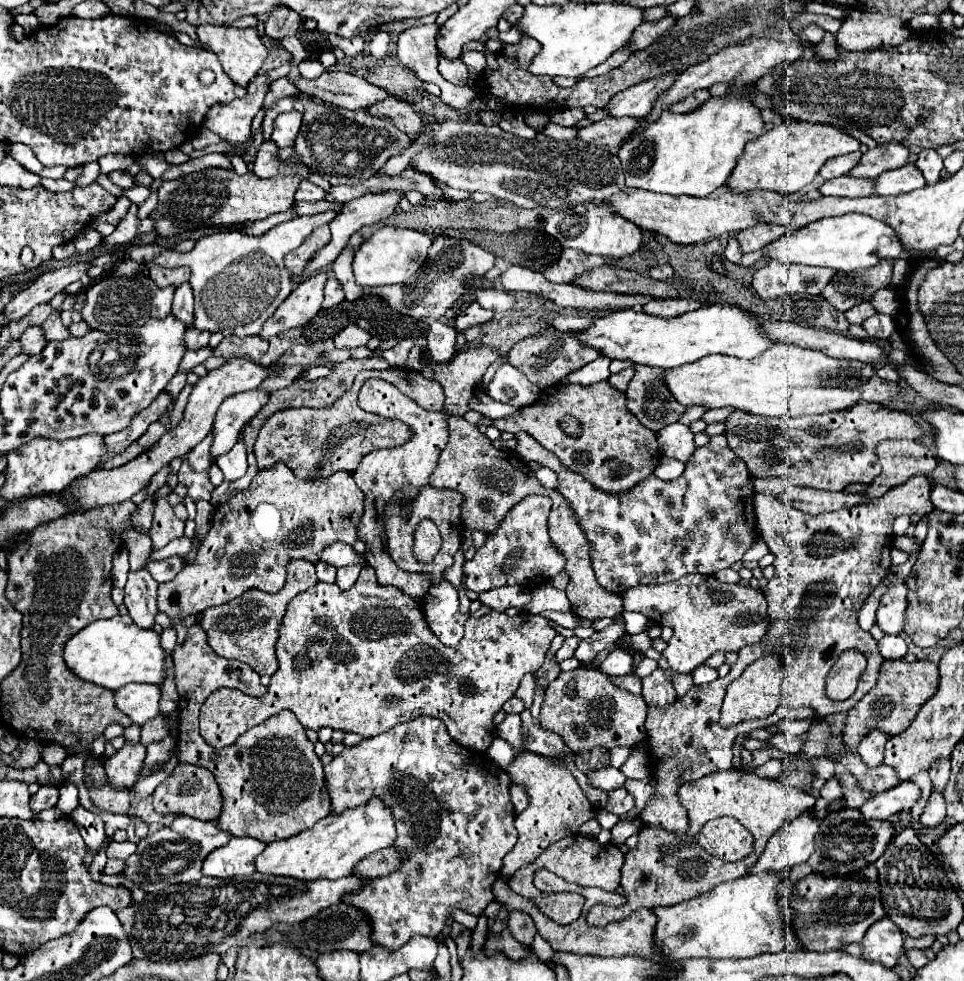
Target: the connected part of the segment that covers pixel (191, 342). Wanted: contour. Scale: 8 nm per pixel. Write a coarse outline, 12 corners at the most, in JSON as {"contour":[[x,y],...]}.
{"contour":[[192,326],[184,334],[188,348],[202,348],[208,344],[208,330]]}

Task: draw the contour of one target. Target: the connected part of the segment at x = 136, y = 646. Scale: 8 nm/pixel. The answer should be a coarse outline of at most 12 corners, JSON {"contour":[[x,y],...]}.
{"contour":[[120,614],[72,636],[64,660],[118,690],[162,684],[160,634]]}

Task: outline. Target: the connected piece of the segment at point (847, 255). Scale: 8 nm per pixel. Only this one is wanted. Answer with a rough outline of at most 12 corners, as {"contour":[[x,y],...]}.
{"contour":[[822,218],[744,254],[842,272],[904,258],[892,226]]}

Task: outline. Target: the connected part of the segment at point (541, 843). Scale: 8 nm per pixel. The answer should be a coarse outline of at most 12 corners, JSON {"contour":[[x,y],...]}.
{"contour":[[522,752],[508,768],[528,808],[502,876],[596,818],[574,774]]}

